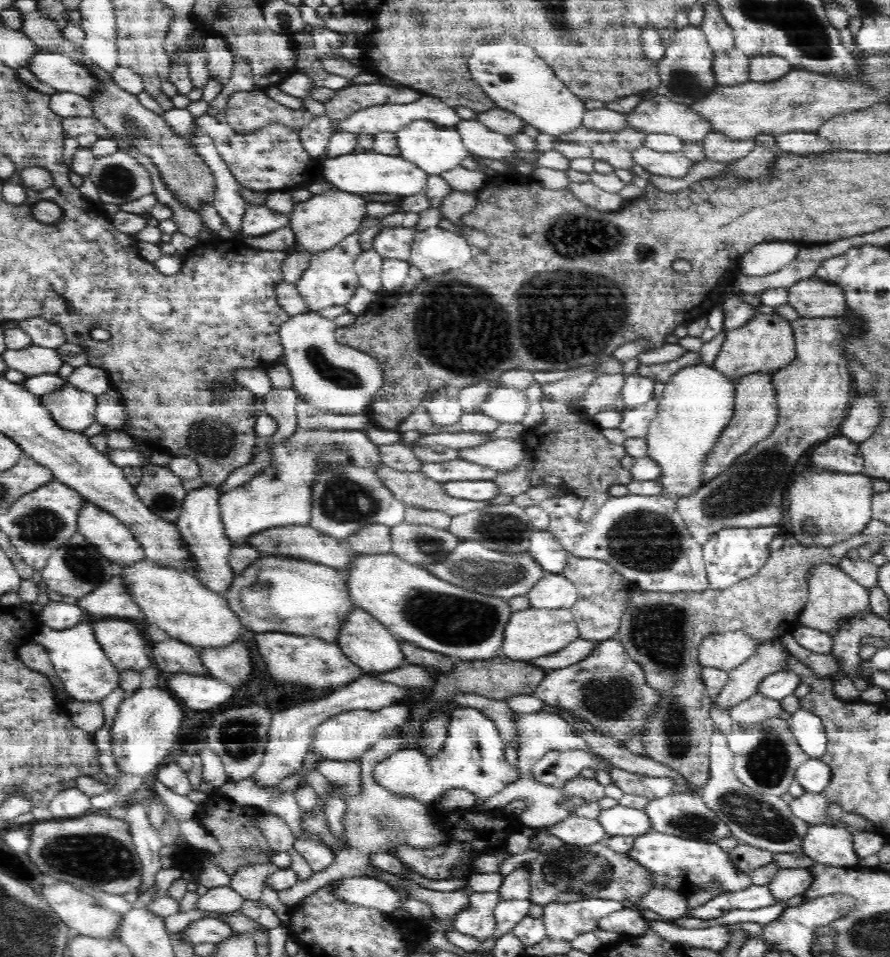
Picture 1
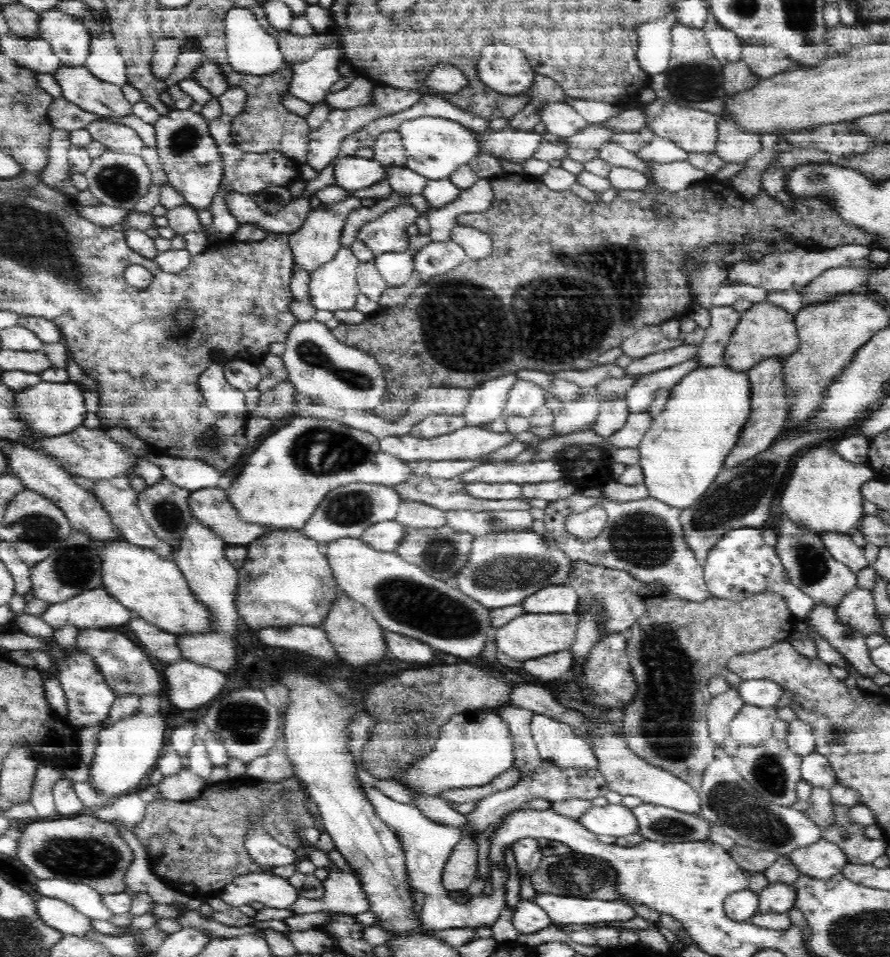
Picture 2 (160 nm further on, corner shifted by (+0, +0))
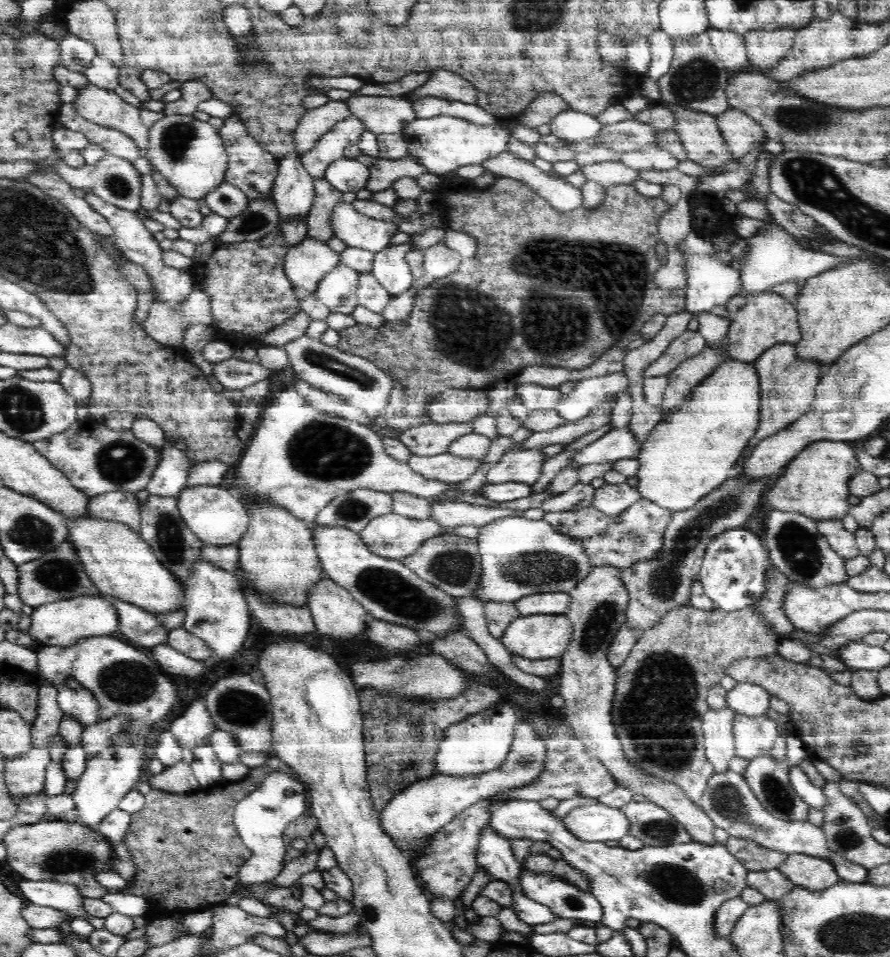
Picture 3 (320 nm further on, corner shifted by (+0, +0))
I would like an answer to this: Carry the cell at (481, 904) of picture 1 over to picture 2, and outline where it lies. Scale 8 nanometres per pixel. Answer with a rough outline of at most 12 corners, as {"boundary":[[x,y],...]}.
{"boundary":[[364,785],[405,850],[411,888],[425,894],[425,930],[490,926],[505,906],[505,861],[493,893],[458,903],[442,872],[462,836]]}

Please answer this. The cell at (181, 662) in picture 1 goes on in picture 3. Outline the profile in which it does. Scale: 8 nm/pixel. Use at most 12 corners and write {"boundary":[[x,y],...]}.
{"boundary":[[123,600],[117,630],[136,646],[166,644],[160,616]]}

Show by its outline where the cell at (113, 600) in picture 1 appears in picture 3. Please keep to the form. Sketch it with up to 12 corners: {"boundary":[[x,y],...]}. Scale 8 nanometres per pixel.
{"boundary":[[80,595],[34,608],[40,647],[118,631],[107,596]]}

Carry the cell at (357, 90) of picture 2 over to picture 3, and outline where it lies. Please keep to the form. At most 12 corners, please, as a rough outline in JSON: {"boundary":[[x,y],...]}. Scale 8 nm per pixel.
{"boundary":[[350,96],[366,131],[398,134],[416,114],[402,97]]}

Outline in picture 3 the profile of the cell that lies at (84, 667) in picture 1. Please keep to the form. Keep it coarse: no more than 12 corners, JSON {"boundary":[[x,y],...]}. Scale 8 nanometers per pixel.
{"boundary":[[66,686],[57,702],[65,716],[83,726],[100,721],[94,693]]}

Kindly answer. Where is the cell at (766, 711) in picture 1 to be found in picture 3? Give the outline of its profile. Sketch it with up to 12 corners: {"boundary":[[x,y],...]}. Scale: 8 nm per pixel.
{"boundary":[[736,714],[735,754],[768,755],[780,725],[759,715]]}

